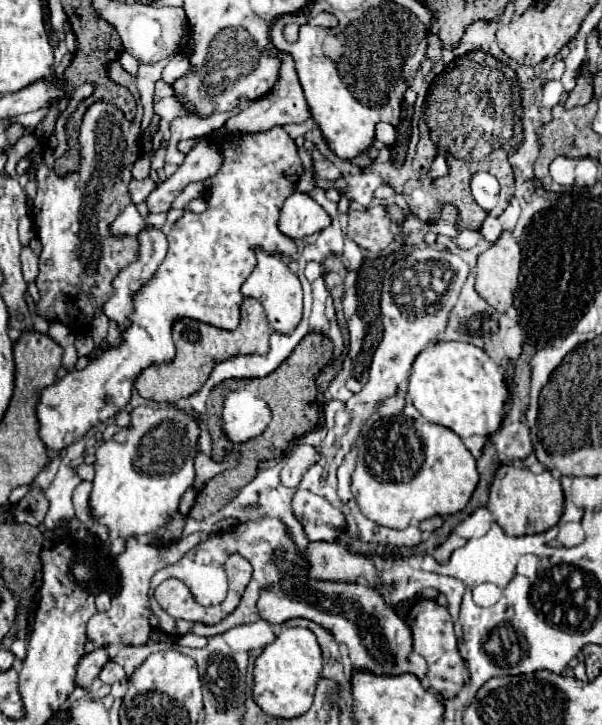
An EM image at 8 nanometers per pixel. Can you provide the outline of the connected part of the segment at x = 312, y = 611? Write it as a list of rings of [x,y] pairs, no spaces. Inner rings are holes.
[[[287,577],[279,585],[263,591],[259,597],[259,615],[269,623],[289,619],[309,619],[327,629],[339,643],[347,645],[353,669],[367,669],[379,675],[413,673],[421,681],[427,675],[427,663],[415,655],[411,629],[389,609],[377,589],[359,583],[323,583],[309,577]]]

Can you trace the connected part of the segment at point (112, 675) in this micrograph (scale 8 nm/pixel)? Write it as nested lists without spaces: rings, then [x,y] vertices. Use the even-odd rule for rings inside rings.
[[[109,661],[109,663],[103,667],[103,671],[99,673],[99,679],[101,679],[103,683],[107,683],[107,685],[113,685],[113,683],[119,683],[119,681],[125,679],[125,671],[123,671],[123,667],[119,667],[115,661]]]

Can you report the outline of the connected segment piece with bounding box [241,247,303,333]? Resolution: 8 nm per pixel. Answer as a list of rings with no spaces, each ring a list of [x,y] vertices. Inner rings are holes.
[[[255,249],[255,257],[257,257],[257,265],[251,271],[251,275],[245,279],[241,293],[245,297],[253,297],[257,299],[269,319],[271,329],[279,331],[279,333],[293,333],[295,327],[301,321],[301,309],[303,309],[303,293],[301,293],[301,283],[297,279],[295,273],[291,273],[291,269],[281,261],[281,257],[265,253],[263,249]]]

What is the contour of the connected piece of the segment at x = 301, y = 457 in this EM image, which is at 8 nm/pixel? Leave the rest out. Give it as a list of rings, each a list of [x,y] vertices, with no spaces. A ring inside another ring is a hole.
[[[297,445],[281,469],[281,483],[285,487],[297,487],[303,473],[317,461],[319,461],[319,451],[313,445]]]

